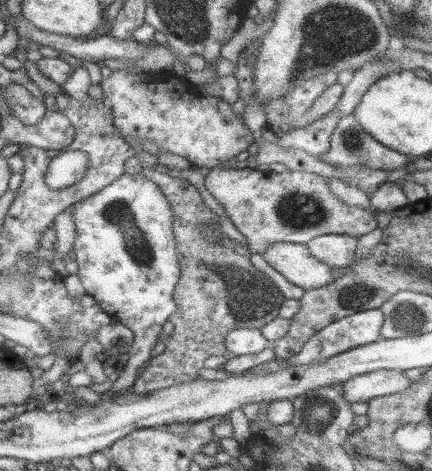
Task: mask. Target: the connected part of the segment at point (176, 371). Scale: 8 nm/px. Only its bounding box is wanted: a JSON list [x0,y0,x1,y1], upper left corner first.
[131,147,285,394]

